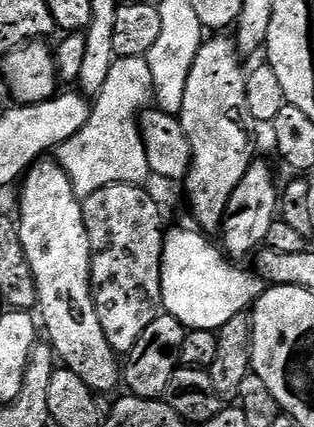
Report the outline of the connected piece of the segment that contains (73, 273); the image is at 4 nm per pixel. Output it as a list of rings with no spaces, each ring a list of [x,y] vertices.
[[[55,159],[36,161],[22,178],[22,185],[17,224],[29,267],[37,283],[38,308],[43,309],[41,325],[47,328],[46,340],[55,350],[56,358],[75,372],[96,394],[111,393],[121,385],[121,361],[109,339],[105,339],[105,331],[101,331],[101,319],[97,319],[97,307],[91,290],[91,244],[83,218],[82,200],[75,194],[69,175]]]

